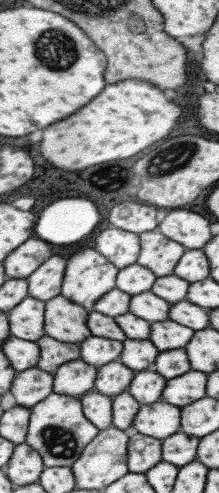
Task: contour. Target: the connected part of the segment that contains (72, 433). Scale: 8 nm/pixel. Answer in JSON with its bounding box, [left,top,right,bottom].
[25,392,99,467]

